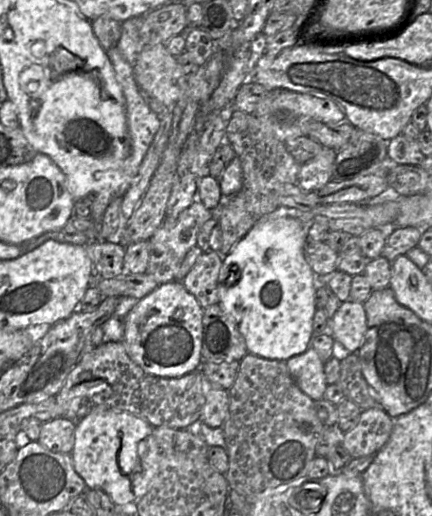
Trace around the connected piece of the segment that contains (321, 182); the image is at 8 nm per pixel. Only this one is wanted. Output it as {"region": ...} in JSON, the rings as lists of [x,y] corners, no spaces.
{"region":[[[323,147],[314,158],[302,164],[297,182],[299,187],[304,191],[313,192],[331,181],[336,156],[336,150]]]}

